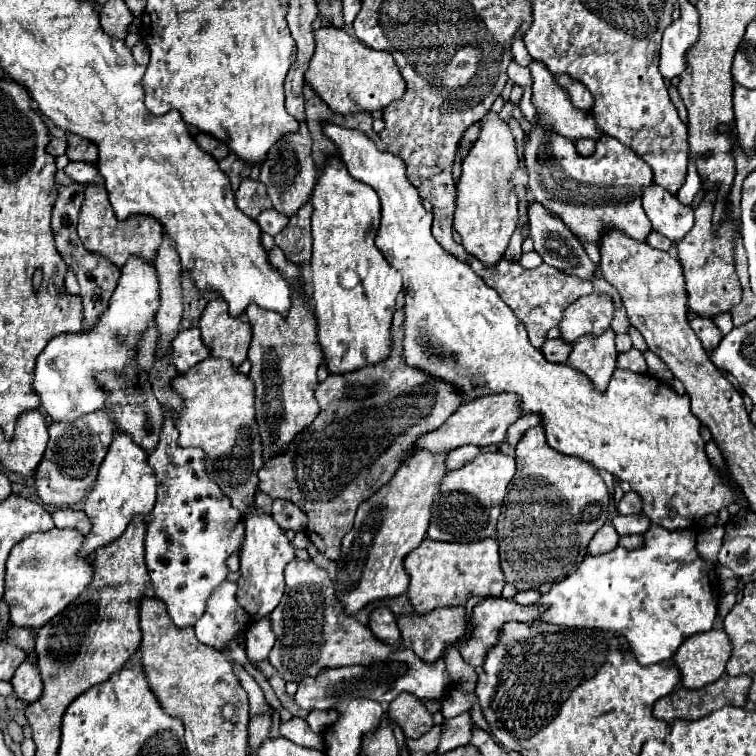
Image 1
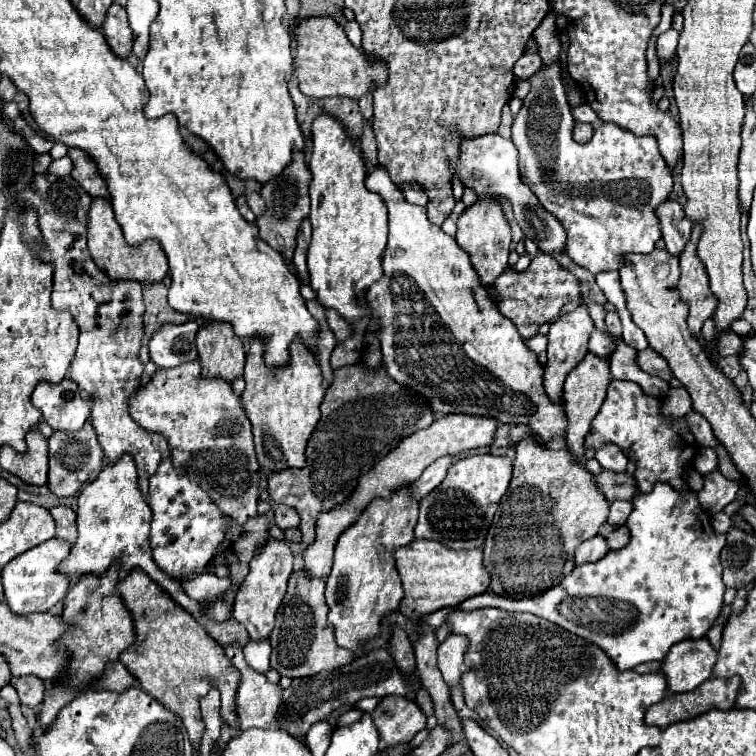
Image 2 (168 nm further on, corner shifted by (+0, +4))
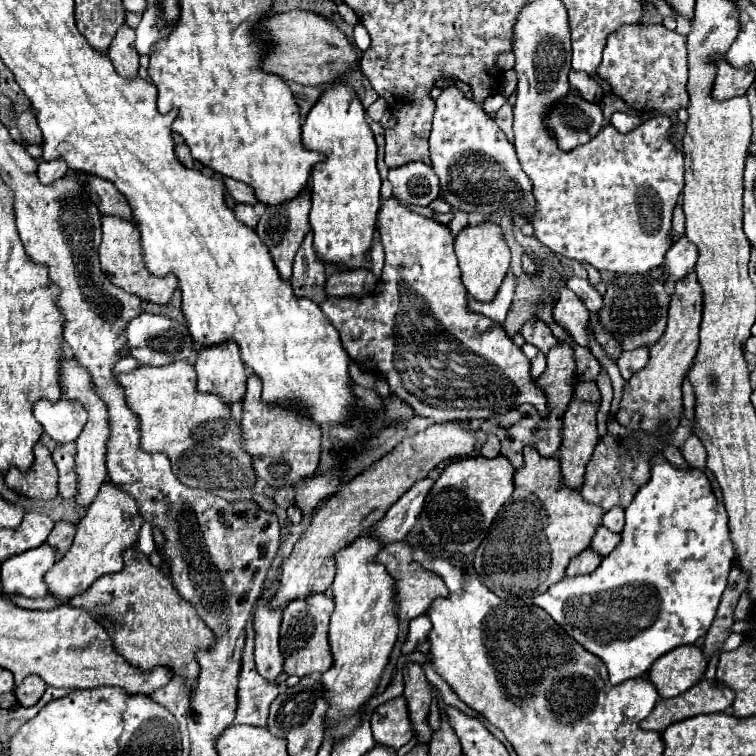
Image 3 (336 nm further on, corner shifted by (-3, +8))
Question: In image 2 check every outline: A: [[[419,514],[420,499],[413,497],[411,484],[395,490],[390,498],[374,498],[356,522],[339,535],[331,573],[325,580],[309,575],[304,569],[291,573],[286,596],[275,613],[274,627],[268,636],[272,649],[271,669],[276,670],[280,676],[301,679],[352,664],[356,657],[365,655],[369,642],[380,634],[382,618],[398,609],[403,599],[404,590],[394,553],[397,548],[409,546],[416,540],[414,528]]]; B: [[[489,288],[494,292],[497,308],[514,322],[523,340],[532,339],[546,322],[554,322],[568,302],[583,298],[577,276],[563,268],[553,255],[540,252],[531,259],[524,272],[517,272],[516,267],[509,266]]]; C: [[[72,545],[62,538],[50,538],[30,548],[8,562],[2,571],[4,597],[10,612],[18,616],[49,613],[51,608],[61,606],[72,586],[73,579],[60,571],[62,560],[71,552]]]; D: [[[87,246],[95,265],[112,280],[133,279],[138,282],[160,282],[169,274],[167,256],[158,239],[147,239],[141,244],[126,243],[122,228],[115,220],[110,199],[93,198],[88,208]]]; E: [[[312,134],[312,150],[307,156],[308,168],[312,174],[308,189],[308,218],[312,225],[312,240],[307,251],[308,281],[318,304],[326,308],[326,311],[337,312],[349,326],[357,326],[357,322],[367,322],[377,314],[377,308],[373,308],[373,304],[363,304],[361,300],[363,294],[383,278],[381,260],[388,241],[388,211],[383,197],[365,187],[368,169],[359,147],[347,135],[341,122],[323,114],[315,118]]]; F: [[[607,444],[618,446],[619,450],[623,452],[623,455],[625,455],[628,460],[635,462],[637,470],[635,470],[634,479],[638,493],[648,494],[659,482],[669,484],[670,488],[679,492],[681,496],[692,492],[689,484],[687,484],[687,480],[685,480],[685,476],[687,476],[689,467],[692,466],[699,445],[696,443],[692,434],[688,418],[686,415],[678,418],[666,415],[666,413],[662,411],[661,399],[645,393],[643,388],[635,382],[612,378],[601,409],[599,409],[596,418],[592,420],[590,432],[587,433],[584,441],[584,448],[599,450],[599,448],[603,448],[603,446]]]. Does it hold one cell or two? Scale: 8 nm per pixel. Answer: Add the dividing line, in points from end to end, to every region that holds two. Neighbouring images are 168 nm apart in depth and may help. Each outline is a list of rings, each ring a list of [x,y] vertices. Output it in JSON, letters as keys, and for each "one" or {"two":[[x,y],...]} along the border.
{"A":{"two":[[325,580],[323,594],[328,607],[327,621],[334,629],[335,641],[356,656]]},"B":"one","C":"one","D":"one","E":"one","F":"one"}

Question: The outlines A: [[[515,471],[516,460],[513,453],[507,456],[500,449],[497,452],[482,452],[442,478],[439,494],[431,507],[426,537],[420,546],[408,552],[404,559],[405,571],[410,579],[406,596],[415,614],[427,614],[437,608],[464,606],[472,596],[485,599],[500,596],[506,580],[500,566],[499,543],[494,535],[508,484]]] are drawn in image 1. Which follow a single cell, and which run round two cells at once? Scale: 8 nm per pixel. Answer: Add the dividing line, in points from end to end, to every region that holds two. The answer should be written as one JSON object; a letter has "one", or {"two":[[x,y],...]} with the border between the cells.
{"A":{"two":[[426,537],[460,543],[471,543],[487,537],[493,537]]}}

